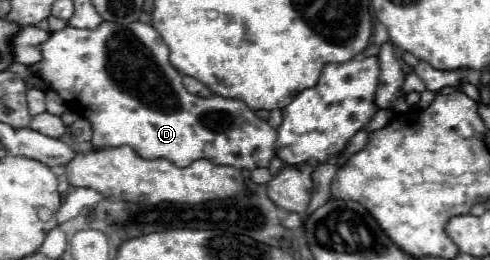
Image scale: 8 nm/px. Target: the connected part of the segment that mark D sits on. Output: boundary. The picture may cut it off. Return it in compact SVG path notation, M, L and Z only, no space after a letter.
M103 22L95 30L79 30L65 26L53 32L41 46L43 60L29 70L51 84L51 88L67 102L67 106L85 116L91 122L93 148L117 148L131 146L141 158L165 158L177 166L189 166L191 162L205 158L213 164L225 164L233 168L255 170L269 166L275 156L277 130L265 120L257 118L241 100L229 100L223 96L193 96L185 90L181 74L169 64L169 48L151 24L113 24Z

